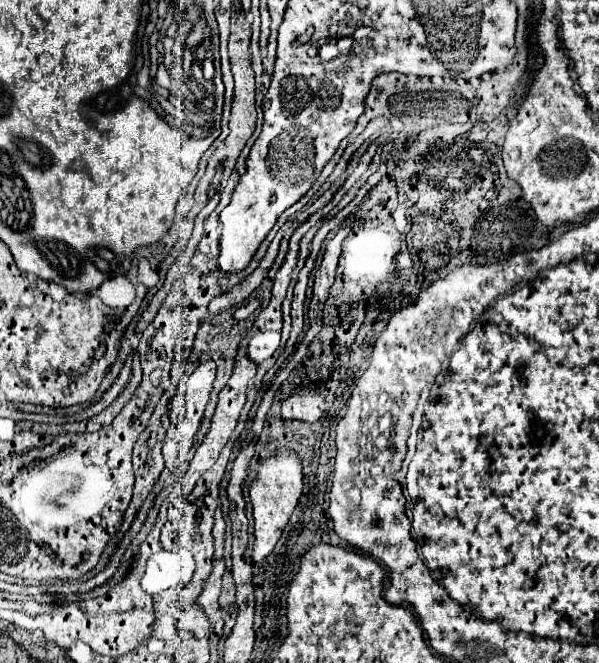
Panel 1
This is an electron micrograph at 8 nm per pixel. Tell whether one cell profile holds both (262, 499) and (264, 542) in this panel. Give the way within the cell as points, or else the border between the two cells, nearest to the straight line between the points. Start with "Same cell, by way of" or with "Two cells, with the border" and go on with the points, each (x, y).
Same cell, by way of (269, 521)

